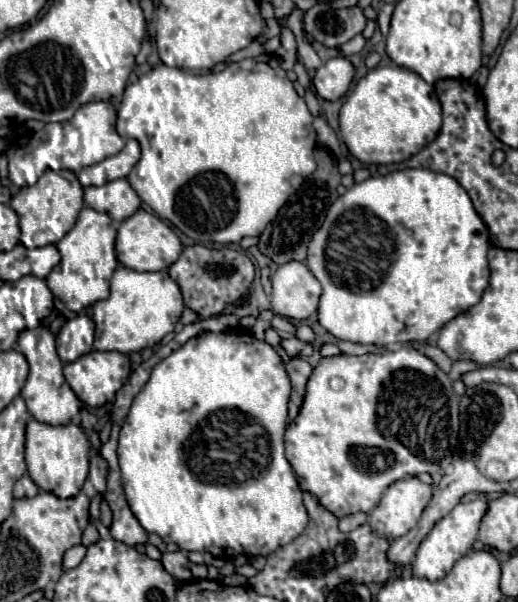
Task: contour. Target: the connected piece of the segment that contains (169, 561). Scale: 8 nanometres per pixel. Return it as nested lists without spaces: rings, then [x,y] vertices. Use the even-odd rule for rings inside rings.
[[[165,551],[161,553],[161,563],[165,567],[165,571],[173,577],[177,577],[181,583],[187,583],[193,579],[191,571],[189,571],[189,559],[185,555],[185,551]]]

